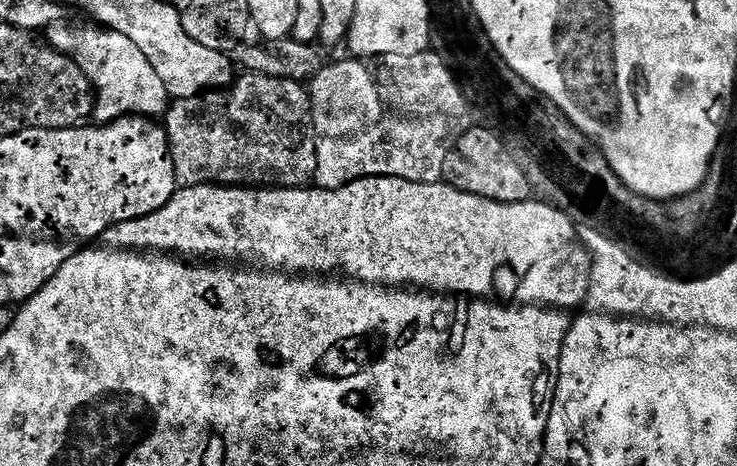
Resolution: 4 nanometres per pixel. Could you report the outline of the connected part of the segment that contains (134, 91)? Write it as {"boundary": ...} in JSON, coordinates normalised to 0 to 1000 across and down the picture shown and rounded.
{"boundary":[[[77,49],[64,62],[64,84],[71,101],[87,114],[88,120],[94,120],[119,161],[119,170],[123,172],[126,191],[129,191],[130,238],[128,249],[137,268],[142,270],[176,249],[217,253],[227,242],[231,230],[231,208],[225,185],[220,185],[220,167],[214,167],[214,159],[209,159],[209,142],[204,142],[204,133],[198,133],[198,116],[193,116],[193,107],[187,107],[187,99],[182,99],[182,90],[176,90],[176,82],[171,82],[171,73],[145,64],[118,69],[114,60],[96,60],[95,54],[87,49]]]}

